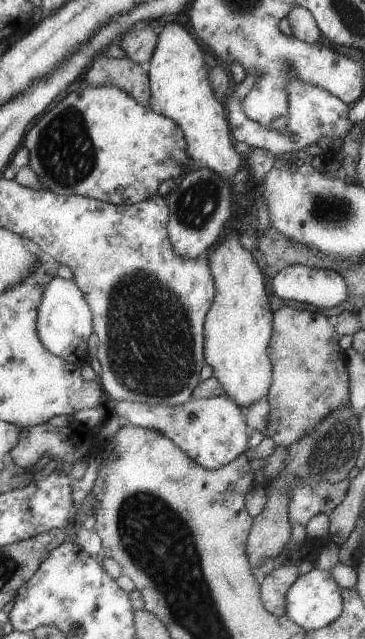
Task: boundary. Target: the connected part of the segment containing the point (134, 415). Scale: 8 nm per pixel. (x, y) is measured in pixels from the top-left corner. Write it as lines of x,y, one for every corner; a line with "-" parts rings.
222,394
201,399
190,398
186,402
172,406
118,401
110,414
120,418
121,422
167,436
196,464
208,470
216,470
245,452
249,436
244,432
244,416
240,409
230,397

